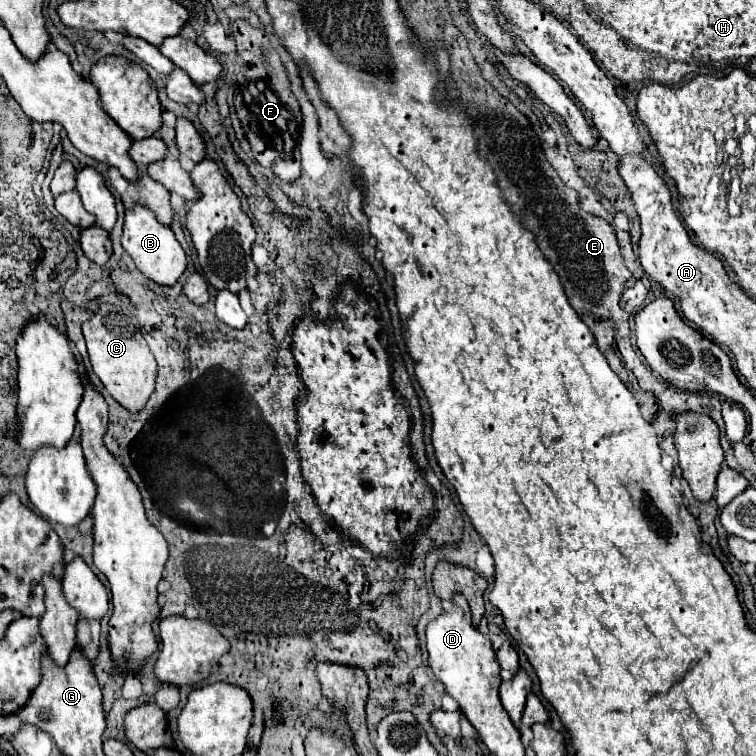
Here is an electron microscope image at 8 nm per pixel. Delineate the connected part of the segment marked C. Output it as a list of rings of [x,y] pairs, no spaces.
[[[102,305],[94,317],[82,323],[82,333],[88,345],[88,355],[92,361],[92,369],[106,387],[106,391],[128,411],[140,411],[148,397],[154,391],[156,377],[156,361],[140,333],[138,321],[134,317],[126,317],[116,311],[114,305]]]

